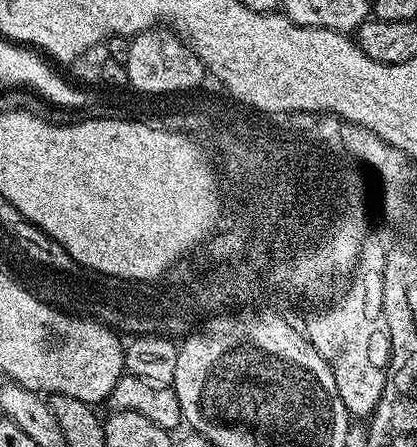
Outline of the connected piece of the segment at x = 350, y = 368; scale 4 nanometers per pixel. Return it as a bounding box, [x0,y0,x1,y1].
[304,242,390,419]

